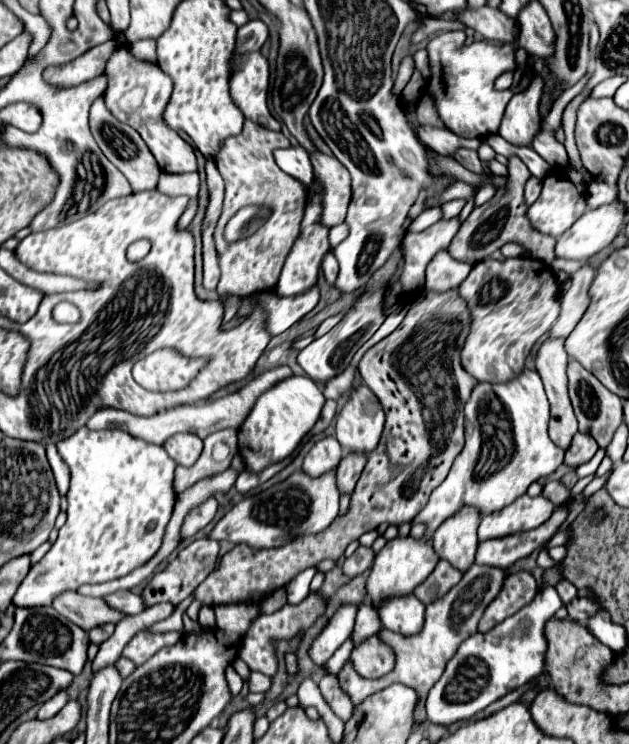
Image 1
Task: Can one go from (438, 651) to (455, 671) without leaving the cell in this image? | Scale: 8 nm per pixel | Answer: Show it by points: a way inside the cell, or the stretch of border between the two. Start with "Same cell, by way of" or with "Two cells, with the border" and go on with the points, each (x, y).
Two cells, with the border (427, 721), (425, 703), (428, 692), (442, 677), (448, 662), (456, 654), (460, 644), (477, 632)

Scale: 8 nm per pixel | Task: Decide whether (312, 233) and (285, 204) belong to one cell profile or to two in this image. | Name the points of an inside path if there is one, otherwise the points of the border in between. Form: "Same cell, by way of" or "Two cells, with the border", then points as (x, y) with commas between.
Two cells, with the border (274, 288), (278, 283), (279, 271), (282, 271), (283, 263), (290, 253), (295, 239), (298, 239), (302, 218), (308, 203), (308, 192)

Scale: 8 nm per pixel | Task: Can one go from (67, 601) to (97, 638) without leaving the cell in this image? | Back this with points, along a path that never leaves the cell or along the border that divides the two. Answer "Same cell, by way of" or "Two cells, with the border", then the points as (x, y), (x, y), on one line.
Two cells, with the border (89, 632), (90, 630), (96, 628), (96, 626), (103, 626), (104, 624), (109, 623), (115, 625)

